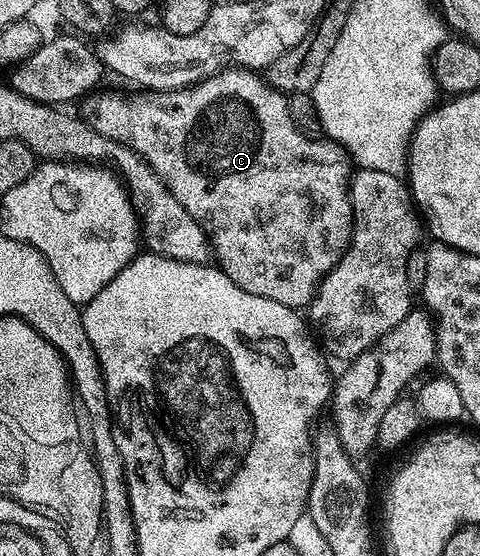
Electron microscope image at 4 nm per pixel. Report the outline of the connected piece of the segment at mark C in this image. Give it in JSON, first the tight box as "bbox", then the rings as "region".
{"bbox":[81,67,354,310],"region":[[[241,67],[224,69],[204,78],[203,81],[197,81],[195,85],[187,85],[184,89],[130,91],[134,93],[117,93],[116,90],[110,89],[107,93],[98,92],[91,92],[81,102],[82,120],[92,127],[92,131],[104,135],[104,139],[112,139],[128,147],[150,164],[150,170],[166,184],[170,194],[180,203],[180,207],[184,207],[184,211],[188,211],[188,215],[205,231],[217,268],[222,269],[224,275],[228,275],[228,279],[236,283],[236,287],[248,291],[248,295],[260,295],[260,299],[276,299],[276,303],[284,303],[289,309],[301,310],[309,306],[322,281],[346,254],[346,248],[350,246],[350,236],[354,233],[354,208],[350,202],[352,158],[346,148],[338,141],[329,139],[314,141],[318,139],[307,136],[292,119],[287,94],[274,88],[261,72],[253,69]]]}

